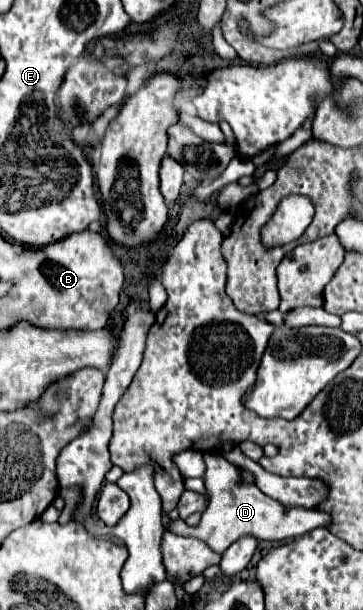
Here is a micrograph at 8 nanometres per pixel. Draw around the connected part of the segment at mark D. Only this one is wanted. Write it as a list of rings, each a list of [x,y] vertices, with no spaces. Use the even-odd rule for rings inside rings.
[[[221,454],[219,456],[205,456],[205,486],[209,492],[209,504],[201,516],[201,522],[191,528],[183,520],[171,522],[169,532],[173,530],[175,534],[181,536],[193,536],[203,540],[213,552],[221,554],[225,548],[229,548],[233,542],[237,542],[241,536],[255,536],[257,540],[291,540],[297,536],[307,534],[313,528],[319,526],[329,526],[331,524],[331,514],[321,512],[321,510],[307,510],[301,506],[283,506],[277,500],[267,498],[255,484],[239,484],[239,472],[237,468],[225,460]]]

